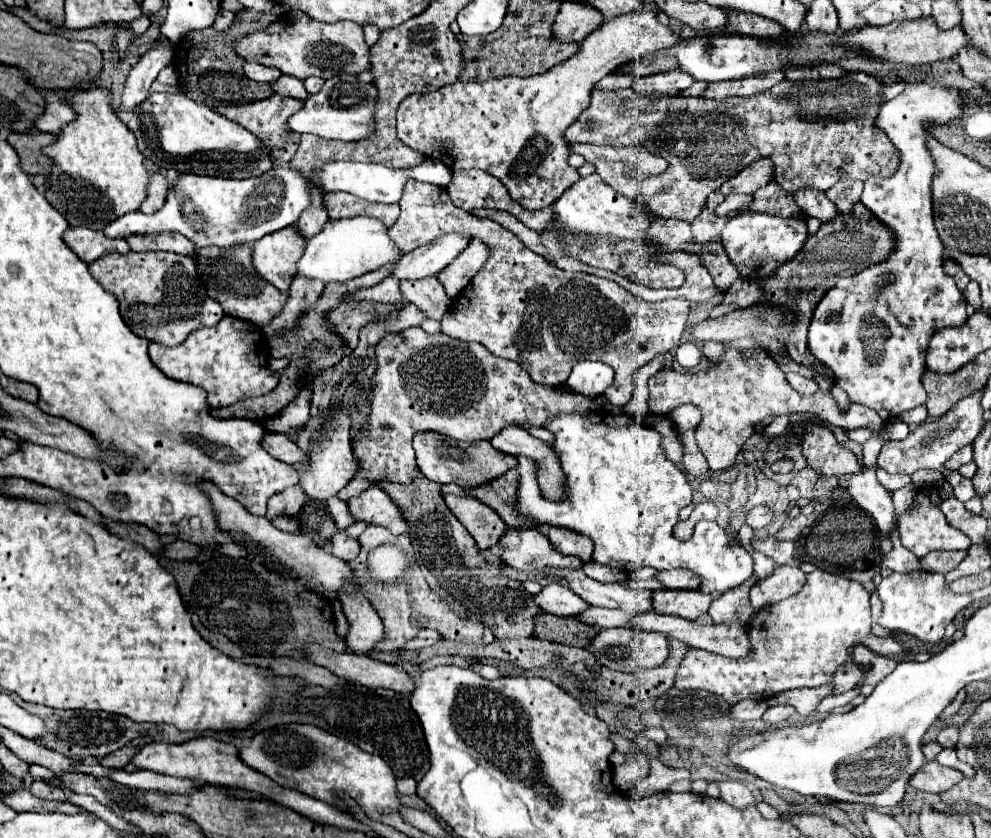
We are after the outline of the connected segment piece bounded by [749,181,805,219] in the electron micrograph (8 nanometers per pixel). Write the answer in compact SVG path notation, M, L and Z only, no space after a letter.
M775 181L767 183L765 187L761 187L753 193L753 201L749 205L749 211L805 219L801 215L801 209L793 201L793 195L787 193L785 189L779 189L779 185L775 185Z

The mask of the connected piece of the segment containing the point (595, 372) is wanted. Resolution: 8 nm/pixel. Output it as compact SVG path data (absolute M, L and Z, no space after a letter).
M585 360L573 367L567 379L571 391L589 391L589 393L605 392L613 383L615 371L613 367L597 361Z

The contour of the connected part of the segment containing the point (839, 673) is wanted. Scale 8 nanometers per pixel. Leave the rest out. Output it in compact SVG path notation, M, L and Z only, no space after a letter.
M849 659L847 663L843 663L835 671L835 677L833 677L833 695L849 691L849 689L857 687L861 681L863 681L863 669L853 659Z

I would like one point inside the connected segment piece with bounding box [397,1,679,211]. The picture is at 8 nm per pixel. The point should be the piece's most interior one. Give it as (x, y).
(512, 128)

